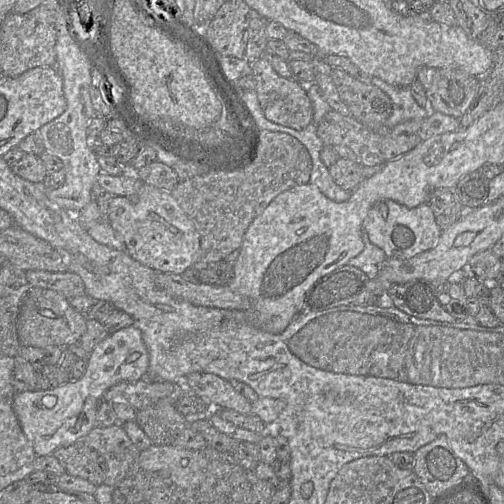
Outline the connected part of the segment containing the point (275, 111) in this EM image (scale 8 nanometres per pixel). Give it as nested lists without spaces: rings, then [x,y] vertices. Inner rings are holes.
[[[263,57],[252,63],[252,74],[256,81],[259,104],[266,119],[297,131],[303,130],[312,122],[313,106],[307,95],[306,86],[278,75],[271,64]]]

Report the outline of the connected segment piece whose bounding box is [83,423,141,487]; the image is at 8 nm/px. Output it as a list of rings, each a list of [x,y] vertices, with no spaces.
[[[120,423],[109,427],[95,427],[83,441],[104,458],[106,475],[103,484],[112,487],[129,475],[141,453]]]

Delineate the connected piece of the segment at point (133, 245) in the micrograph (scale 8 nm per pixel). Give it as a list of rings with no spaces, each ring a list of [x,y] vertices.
[[[143,184],[139,192],[133,196],[114,196],[109,203],[108,222],[123,238],[126,252],[156,272],[182,275],[196,262],[201,262],[199,261],[200,235],[171,192]]]

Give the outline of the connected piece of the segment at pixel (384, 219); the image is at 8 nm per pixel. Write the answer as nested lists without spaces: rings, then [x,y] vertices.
[[[392,200],[380,201],[368,211],[363,230],[369,241],[383,250],[386,260],[406,260],[428,251],[437,244],[442,232],[428,202],[408,208]]]

